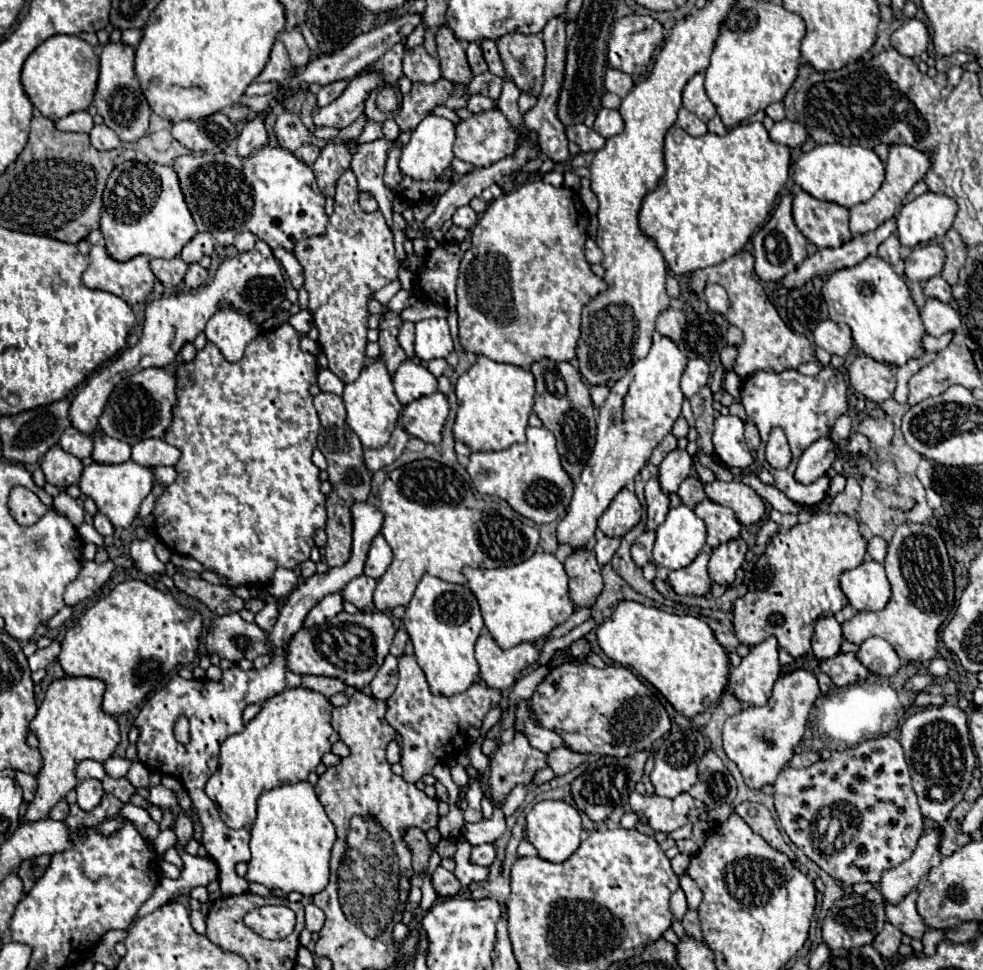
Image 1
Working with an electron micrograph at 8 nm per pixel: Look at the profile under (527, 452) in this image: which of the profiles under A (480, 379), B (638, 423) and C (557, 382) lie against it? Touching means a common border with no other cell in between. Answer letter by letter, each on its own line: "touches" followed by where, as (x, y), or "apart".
A: touches (504, 448)
B: touches (569, 501)
C: touches (557, 452)

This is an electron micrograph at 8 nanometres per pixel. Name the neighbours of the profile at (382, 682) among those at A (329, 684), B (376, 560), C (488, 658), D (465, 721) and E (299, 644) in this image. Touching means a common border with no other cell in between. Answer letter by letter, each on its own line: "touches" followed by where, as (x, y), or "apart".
A: apart
B: apart
C: apart
D: touches (397, 679)
E: touches (375, 675)

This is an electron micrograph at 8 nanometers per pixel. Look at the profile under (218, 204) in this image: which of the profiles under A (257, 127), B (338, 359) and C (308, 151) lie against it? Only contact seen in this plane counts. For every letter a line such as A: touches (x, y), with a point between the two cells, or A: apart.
A: touches (250, 154)
B: touches (312, 237)
C: touches (302, 160)

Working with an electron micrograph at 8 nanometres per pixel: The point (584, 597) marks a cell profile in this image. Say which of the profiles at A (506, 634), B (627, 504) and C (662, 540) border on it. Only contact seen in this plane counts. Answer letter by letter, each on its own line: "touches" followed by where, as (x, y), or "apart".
A: touches (568, 587)
B: apart
C: apart

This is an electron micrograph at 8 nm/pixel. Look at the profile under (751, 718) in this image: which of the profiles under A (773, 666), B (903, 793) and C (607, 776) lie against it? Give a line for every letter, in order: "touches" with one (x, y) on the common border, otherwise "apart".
A: touches (769, 697)
B: touches (779, 774)
C: apart

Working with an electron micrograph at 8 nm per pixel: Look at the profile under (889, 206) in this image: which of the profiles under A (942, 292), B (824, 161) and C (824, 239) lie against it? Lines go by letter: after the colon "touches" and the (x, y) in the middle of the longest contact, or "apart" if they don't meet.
A: apart
B: touches (875, 193)
C: touches (848, 224)

